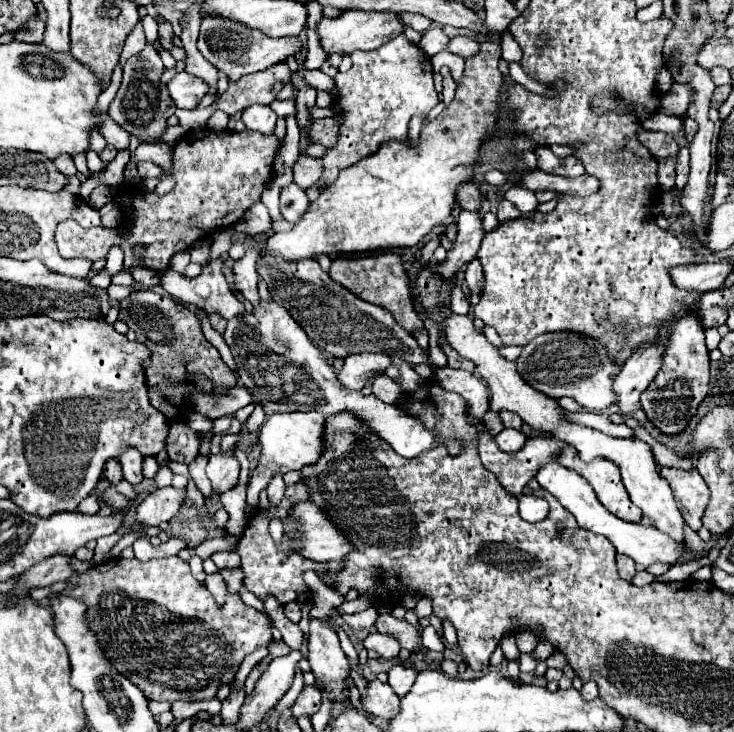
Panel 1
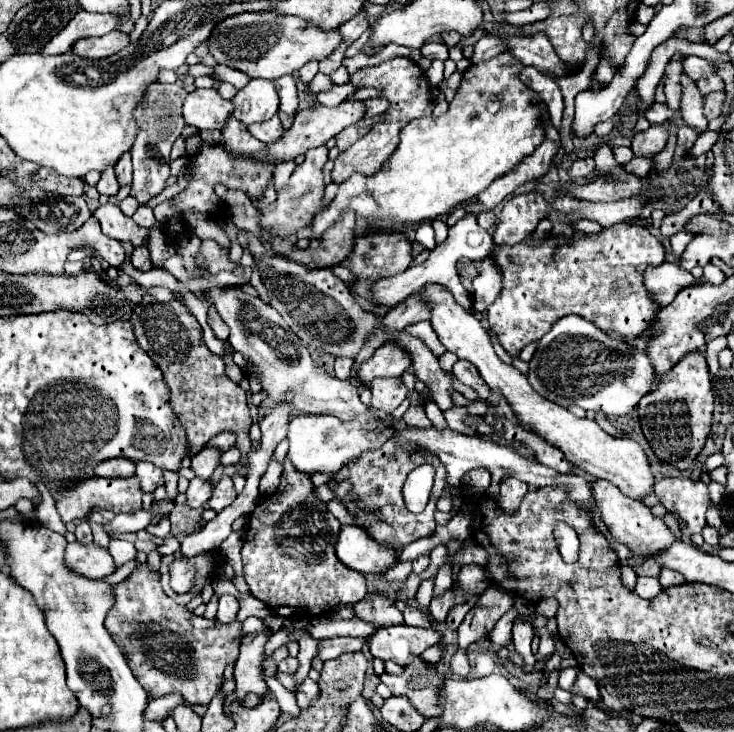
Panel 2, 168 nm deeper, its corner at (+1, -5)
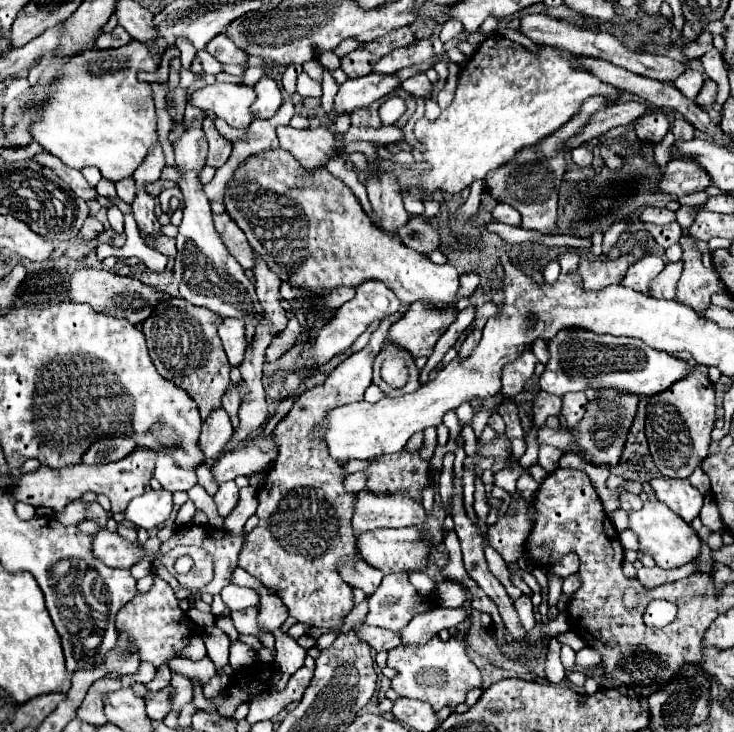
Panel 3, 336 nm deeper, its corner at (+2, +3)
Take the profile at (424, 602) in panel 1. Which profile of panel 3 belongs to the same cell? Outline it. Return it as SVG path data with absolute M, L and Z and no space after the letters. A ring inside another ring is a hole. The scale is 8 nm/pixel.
M448 453L448 455L444 457L444 469L442 469L440 475L438 475L438 491L440 491L440 495L442 495L442 503L444 503L448 515L450 515L448 501L450 501L450 495L452 495L452 477L454 477L452 465L454 465L454 455Z

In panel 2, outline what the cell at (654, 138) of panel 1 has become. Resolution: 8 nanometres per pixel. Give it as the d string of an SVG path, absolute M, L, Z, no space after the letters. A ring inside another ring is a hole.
M651 125L647 131L641 131L633 137L631 149L635 157L651 157L665 149L667 139L669 139L669 133L665 125Z

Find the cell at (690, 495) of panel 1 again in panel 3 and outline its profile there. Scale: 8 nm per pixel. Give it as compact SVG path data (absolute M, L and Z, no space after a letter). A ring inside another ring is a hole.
M656 477L650 479L650 487L656 493L656 499L668 505L674 513L678 513L686 523L692 523L700 513L700 491L690 485L688 479L666 479Z

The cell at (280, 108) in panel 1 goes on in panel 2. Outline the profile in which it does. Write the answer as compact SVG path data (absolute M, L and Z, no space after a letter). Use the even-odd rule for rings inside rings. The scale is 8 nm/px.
M372 87L372 88L357 89L357 91L355 91L353 95L349 95L347 99L349 99L349 101L361 101L378 97L379 97L379 89L375 89Z

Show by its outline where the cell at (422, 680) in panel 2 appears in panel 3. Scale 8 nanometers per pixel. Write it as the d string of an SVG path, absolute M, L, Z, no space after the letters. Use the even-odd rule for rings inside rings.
M434 635L424 645L414 647L396 647L388 651L388 667L394 671L392 689L402 697L426 701L440 711L442 707L454 707L466 701L466 693L474 687L482 687L482 673L470 661L466 653L466 645L458 637L450 637L446 643Z

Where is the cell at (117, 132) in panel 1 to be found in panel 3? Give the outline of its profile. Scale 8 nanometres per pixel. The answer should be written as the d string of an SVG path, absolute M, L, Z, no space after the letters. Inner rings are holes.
M122 179L116 183L116 189L118 189L118 197L124 201L124 203L132 203L134 201L134 195L136 195L136 187L134 187L134 179Z

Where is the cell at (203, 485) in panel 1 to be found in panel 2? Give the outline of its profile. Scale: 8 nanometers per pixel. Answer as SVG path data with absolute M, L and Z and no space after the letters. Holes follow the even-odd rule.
M205 447L203 451L199 451L199 455L195 455L191 459L191 469L195 471L195 475L199 479L209 479L215 471L215 467L219 465L219 457L221 453L213 447Z

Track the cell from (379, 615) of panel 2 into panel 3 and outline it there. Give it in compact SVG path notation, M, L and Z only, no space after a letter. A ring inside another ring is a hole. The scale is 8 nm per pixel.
M354 557L354 559L344 559L338 565L340 575L350 583L350 587L362 589L366 595L372 595L374 589L378 589L378 583L382 581L382 573L370 565L366 565L364 559Z

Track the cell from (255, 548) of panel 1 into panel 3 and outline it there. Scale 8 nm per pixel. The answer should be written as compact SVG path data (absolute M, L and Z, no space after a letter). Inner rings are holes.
M394 313L394 315L386 317L380 323L380 327L372 333L368 347L364 347L350 359L342 361L332 371L332 375L328 375L328 379L322 385L316 385L316 387L304 391L296 399L288 417L284 421L280 421L278 427L274 429L274 439L280 445L280 453L278 453L278 459L276 459L272 471L268 473L260 493L258 493L260 505L258 505L256 515L260 517L260 523L252 533L248 533L246 547L240 553L240 567L244 571L248 571L250 575L254 575L256 579L260 579L268 589L278 591L280 597L284 599L290 615L296 617L300 623L308 623L312 627L338 629L338 627L342 627L346 615L350 615L350 611L354 609L352 587L342 581L342 577L336 571L336 563L346 555L356 555L356 539L352 533L350 519L354 515L354 499L358 497L358 493L350 493L344 489L344 479L348 477L348 473L344 473L342 467L346 465L346 461L332 459L330 453L326 451L326 441L322 439L322 435L314 435L314 431L318 431L318 429L324 431L322 423L326 423L326 411L330 411L334 407L342 407L346 403L364 401L364 391L372 383L374 357L378 355L380 345L386 339L388 327L392 323L396 323L400 317L402 317L402 313Z

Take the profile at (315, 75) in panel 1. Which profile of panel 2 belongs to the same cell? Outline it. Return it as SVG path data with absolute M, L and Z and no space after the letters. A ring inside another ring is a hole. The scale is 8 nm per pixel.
M249 81L243 89L237 91L231 103L235 103L231 117L251 125L257 121L267 121L277 113L279 95L273 81Z

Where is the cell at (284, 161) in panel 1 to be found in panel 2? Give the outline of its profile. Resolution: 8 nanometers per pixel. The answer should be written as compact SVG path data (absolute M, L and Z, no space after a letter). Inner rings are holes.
M283 75L281 79L275 81L277 89L279 89L279 111L287 115L295 115L297 113L297 87L295 87L295 79L293 75Z

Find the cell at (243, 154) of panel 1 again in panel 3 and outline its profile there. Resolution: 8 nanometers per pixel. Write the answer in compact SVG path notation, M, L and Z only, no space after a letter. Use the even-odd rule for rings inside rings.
M370 73L360 79L348 79L336 95L334 101L336 113L342 115L344 111L352 113L354 109L366 107L372 101L378 101L380 97L398 89L400 83L402 81L396 75L382 75L382 73Z

